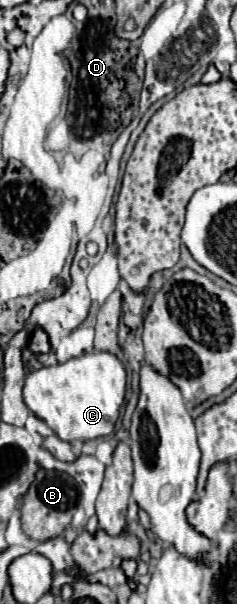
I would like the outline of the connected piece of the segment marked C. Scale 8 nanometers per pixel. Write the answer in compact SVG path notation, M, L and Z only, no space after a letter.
M86 353L82 357L42 367L28 373L24 383L24 403L40 417L62 441L88 441L106 437L114 431L126 395L126 371L112 353Z

